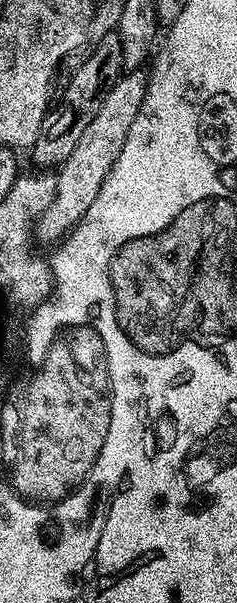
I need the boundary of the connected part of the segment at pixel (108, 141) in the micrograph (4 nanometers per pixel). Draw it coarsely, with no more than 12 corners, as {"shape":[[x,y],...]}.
{"shape":[[128,71],[58,167],[35,234],[57,242],[90,211],[146,99]]}

